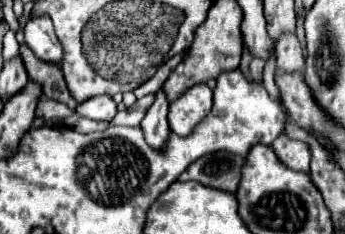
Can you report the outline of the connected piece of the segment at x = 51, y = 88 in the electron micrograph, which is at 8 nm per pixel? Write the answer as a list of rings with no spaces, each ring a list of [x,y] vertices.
[[[20,43],[20,55],[24,59],[24,65],[26,65],[26,71],[28,71],[30,79],[42,83],[42,89],[44,89],[46,97],[50,97],[54,101],[60,101],[60,103],[68,105],[70,109],[76,109],[78,103],[66,87],[62,67],[54,67],[54,63],[42,63],[42,59],[38,59],[34,55],[34,51],[30,51],[26,47],[26,43]]]

